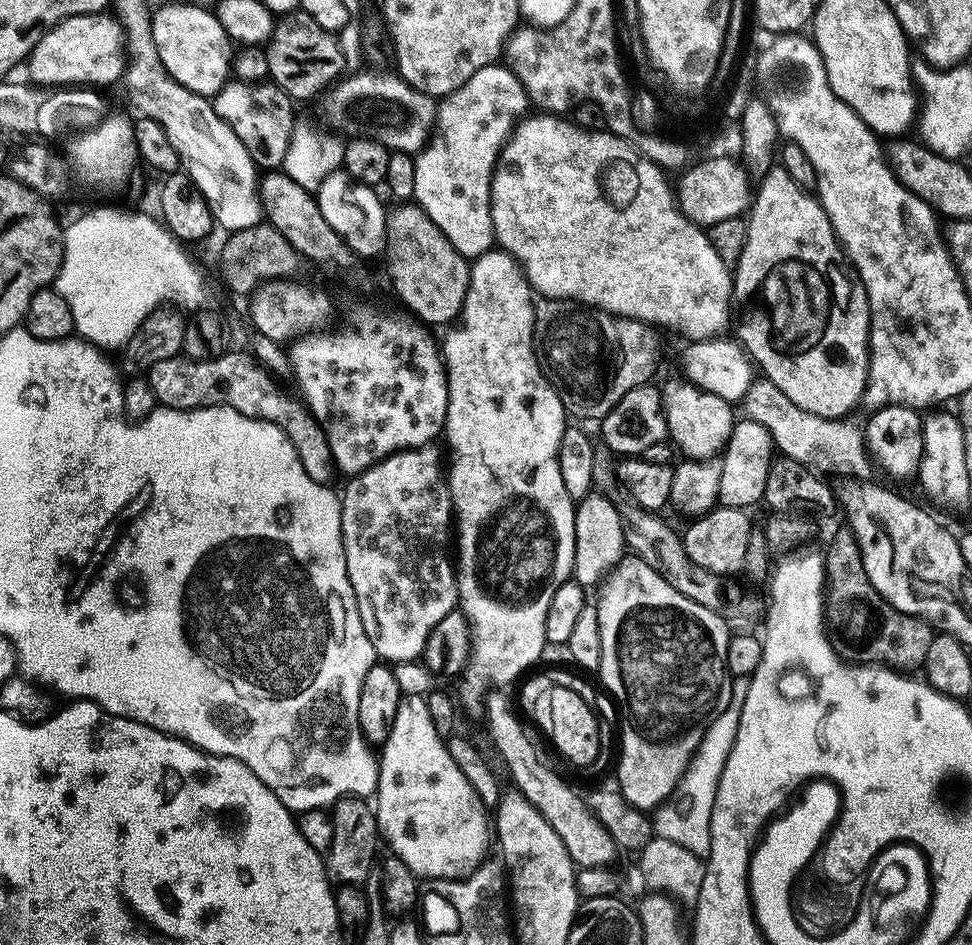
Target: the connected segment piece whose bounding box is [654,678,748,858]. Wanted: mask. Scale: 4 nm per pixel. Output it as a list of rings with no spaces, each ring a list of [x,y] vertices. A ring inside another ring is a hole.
[[[733,679],[731,685],[732,697],[728,709],[718,714],[718,718],[714,718],[676,789],[654,812],[654,832],[659,839],[678,842],[678,846],[686,846],[690,854],[701,858],[707,858],[712,849],[714,798],[718,790],[718,782],[722,778],[722,770],[726,766],[726,758],[730,758],[730,750],[736,741],[742,706],[746,702],[748,693],[748,685],[743,679]]]

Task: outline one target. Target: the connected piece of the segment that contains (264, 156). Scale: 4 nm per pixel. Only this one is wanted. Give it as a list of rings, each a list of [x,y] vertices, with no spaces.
[[[232,78],[216,93],[214,103],[218,118],[225,120],[230,130],[234,130],[238,142],[246,146],[257,169],[276,170],[283,165],[294,131],[292,97],[271,82],[249,82]]]

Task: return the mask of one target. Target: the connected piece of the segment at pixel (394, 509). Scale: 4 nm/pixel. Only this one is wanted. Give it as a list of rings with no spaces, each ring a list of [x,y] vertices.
[[[436,446],[393,452],[360,475],[351,477],[347,483],[340,505],[342,538],[346,570],[350,586],[354,586],[354,598],[366,638],[370,638],[381,661],[419,661],[430,633],[436,631],[442,618],[453,615],[458,604],[454,564],[444,557],[444,547],[450,544],[454,513],[446,472],[443,467],[440,469],[440,452]]]

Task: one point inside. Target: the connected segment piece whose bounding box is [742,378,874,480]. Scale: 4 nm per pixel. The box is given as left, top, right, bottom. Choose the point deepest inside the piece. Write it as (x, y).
(808, 438)

